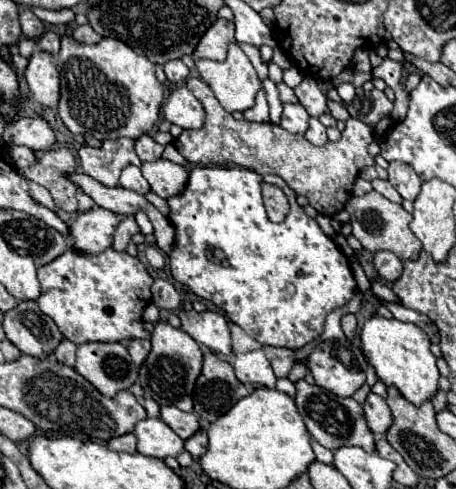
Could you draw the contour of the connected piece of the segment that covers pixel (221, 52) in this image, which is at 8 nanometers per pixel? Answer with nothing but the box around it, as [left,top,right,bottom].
[194,19,234,61]

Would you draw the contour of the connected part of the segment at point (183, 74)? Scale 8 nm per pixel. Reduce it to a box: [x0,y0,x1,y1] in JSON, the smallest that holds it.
[164,59,190,85]

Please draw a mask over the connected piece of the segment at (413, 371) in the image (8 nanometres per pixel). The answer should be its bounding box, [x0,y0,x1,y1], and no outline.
[360,317,438,405]

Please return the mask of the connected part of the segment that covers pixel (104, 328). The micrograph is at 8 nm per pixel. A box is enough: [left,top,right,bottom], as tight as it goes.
[38,249,152,345]

